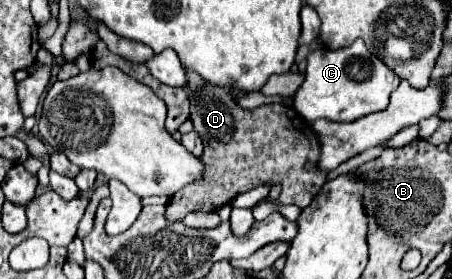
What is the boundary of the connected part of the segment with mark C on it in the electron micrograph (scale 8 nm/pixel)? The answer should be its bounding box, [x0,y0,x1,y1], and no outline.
[292,39,400,123]

